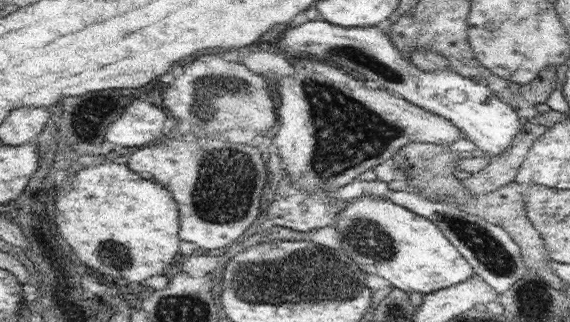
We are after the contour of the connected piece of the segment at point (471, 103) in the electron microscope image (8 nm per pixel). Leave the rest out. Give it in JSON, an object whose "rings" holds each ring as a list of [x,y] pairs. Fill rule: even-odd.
{"rings":[[[310,20],[286,29],[276,47],[290,59],[312,56],[364,80],[376,81],[388,93],[451,121],[462,131],[464,138],[478,145],[491,158],[512,147],[514,137],[520,131],[520,116],[494,95],[485,83],[458,73],[452,66],[434,72],[418,68],[412,61],[396,54],[394,44],[388,42],[388,33],[377,25],[344,27],[326,20]]]}

